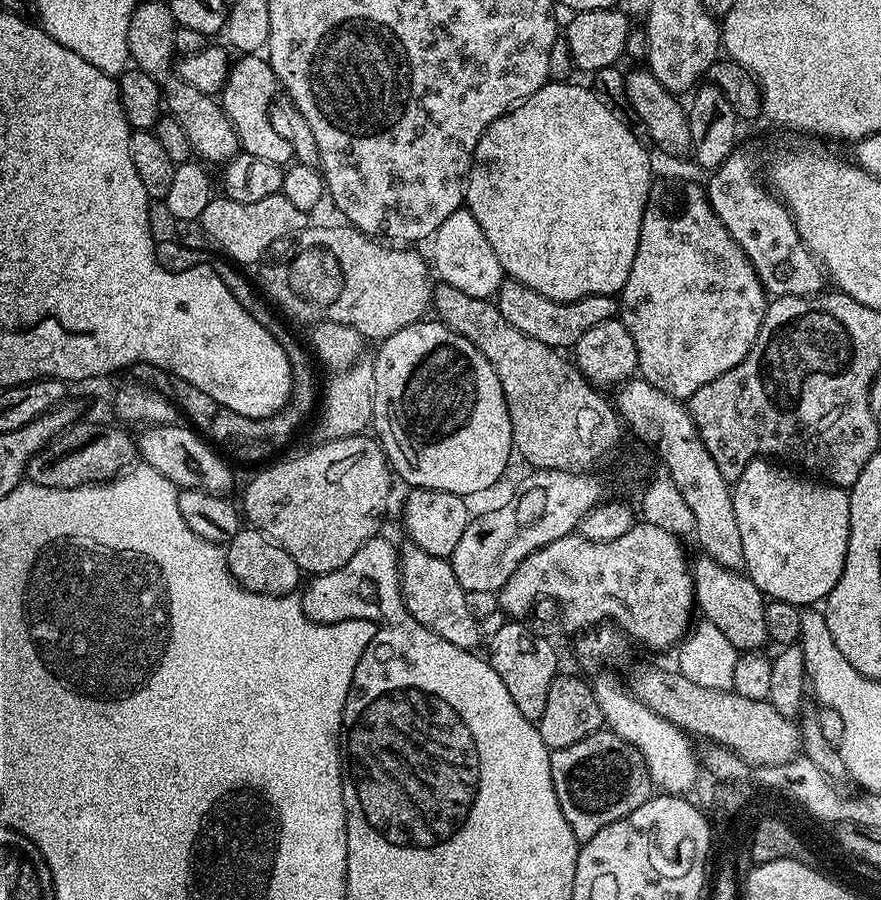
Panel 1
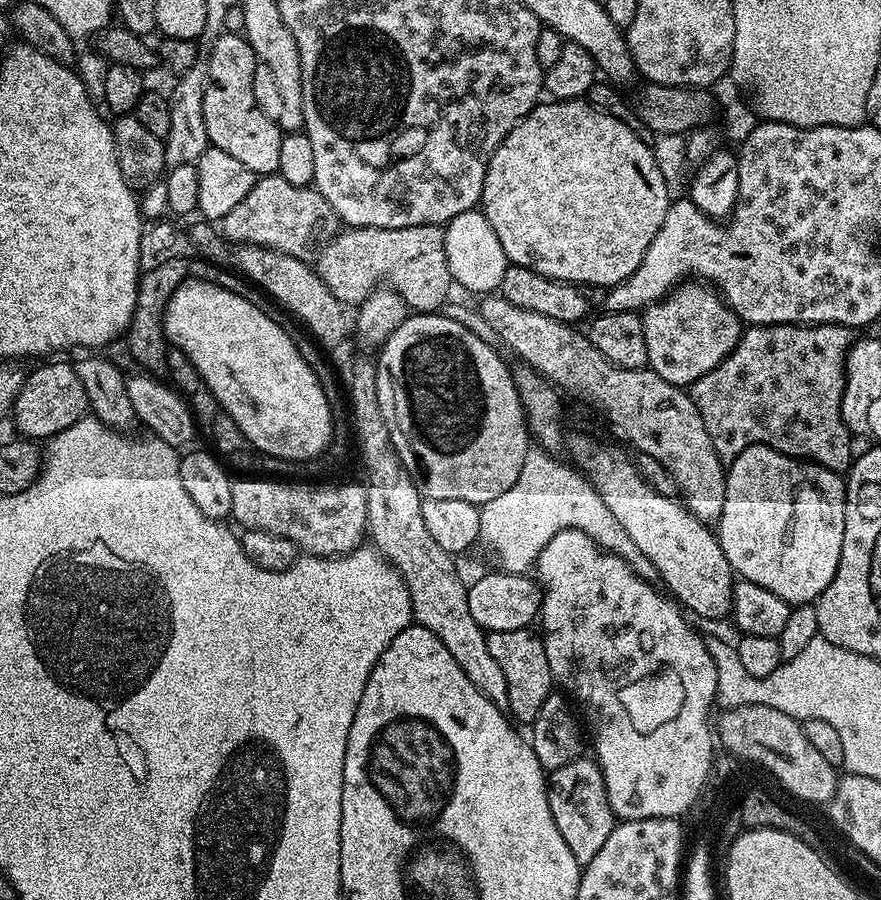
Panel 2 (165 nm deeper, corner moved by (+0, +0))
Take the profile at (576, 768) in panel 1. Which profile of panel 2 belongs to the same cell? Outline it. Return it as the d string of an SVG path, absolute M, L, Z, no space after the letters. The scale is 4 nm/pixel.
M577 758L566 762L566 766L551 769L547 777L548 801L550 802L550 814L554 818L554 826L558 826L558 834L570 846L570 854L582 866L602 850L606 838L610 838L612 829L618 821L606 794L606 782L595 759Z

